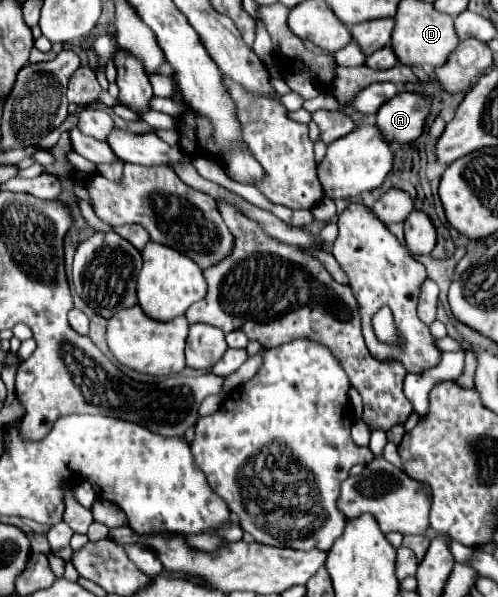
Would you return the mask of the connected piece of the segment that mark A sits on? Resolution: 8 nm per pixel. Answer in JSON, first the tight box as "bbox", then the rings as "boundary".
{"bbox":[374,92,428,142],"boundary":[[[404,92],[378,108],[374,126],[386,142],[412,142],[422,134],[428,110],[428,100],[422,94]]]}

